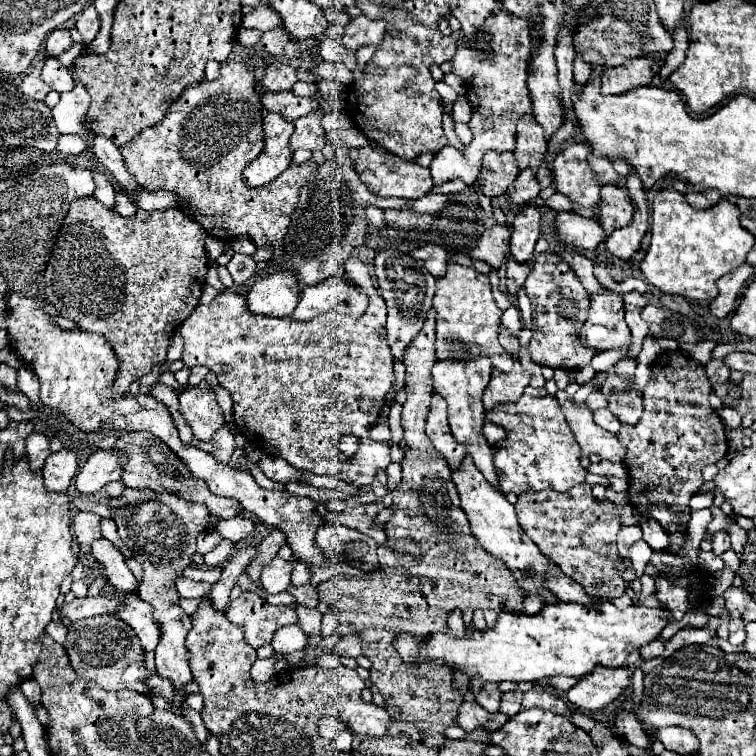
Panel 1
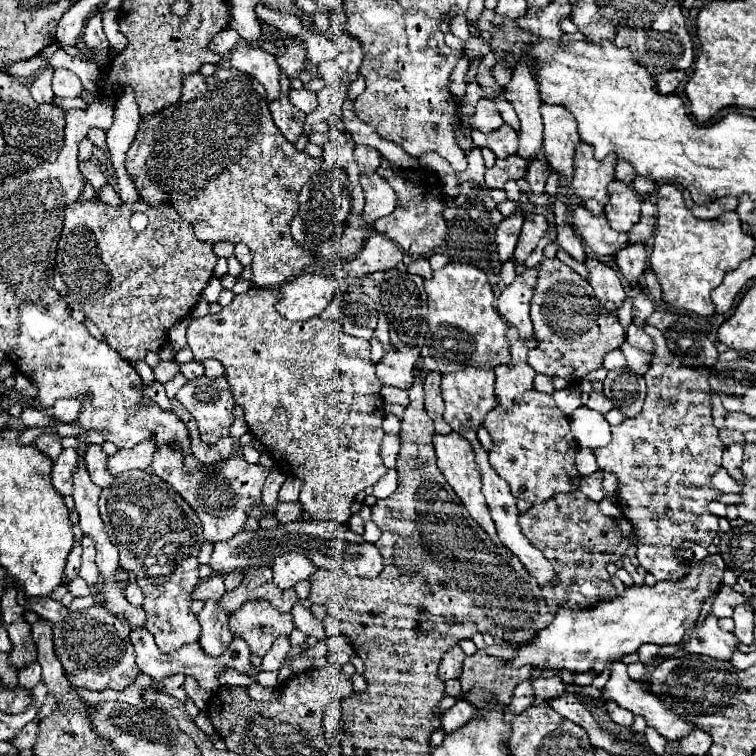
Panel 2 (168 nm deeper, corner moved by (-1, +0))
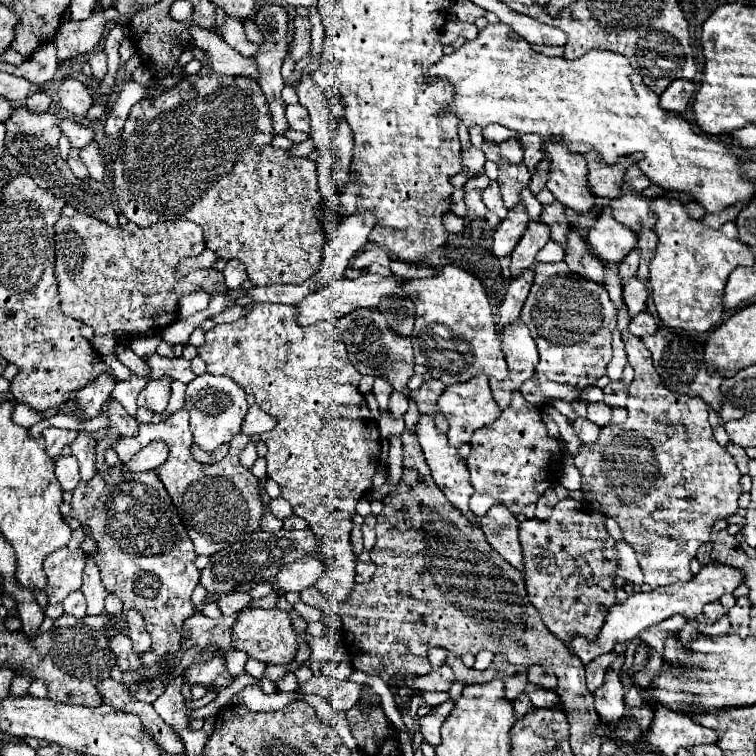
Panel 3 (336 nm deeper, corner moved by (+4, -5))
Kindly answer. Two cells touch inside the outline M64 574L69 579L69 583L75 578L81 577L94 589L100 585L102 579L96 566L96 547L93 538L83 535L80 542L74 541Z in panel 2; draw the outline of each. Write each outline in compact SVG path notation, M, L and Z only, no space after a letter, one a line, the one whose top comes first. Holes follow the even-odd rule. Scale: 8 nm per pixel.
M83 535L80 546L82 556L80 559L79 577L86 580L87 584L95 589L100 585L102 579L96 566L96 547L93 538L90 538L88 535Z
M74 541L74 545L71 550L71 553L69 553L64 572L64 574L69 579L69 583L71 583L72 580L75 580L75 578L79 577L81 556L82 556L82 549L80 546L80 542Z

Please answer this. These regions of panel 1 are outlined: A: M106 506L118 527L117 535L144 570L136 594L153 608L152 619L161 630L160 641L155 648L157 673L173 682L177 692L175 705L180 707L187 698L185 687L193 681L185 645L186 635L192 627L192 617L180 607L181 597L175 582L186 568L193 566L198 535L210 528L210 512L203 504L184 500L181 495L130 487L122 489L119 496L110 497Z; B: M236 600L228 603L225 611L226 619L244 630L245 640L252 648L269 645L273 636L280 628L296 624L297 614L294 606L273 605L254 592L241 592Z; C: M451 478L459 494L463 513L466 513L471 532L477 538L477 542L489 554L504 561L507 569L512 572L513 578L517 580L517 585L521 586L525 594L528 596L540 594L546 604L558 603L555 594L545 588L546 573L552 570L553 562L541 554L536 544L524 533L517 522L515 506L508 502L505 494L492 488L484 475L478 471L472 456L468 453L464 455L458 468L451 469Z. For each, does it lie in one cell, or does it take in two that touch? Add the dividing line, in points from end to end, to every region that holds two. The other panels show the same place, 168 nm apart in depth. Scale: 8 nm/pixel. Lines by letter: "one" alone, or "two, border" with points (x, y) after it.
A: one
B: one
C: one

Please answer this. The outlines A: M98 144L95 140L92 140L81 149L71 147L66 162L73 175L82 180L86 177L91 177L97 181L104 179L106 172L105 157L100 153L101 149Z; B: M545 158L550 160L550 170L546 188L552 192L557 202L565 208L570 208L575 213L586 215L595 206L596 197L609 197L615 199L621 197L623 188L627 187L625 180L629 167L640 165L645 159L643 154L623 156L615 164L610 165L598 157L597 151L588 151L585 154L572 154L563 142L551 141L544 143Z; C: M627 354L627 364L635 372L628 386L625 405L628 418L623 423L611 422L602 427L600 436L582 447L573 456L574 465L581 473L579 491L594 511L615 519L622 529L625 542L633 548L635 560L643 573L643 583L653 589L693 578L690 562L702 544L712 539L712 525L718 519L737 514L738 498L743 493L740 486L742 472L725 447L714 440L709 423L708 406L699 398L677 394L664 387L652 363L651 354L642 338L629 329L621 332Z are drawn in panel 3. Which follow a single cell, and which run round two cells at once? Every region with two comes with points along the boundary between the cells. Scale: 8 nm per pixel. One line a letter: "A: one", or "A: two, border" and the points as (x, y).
A: two, border (81, 149), (79, 157), (84, 163), (89, 176)
B: two, border (583, 154), (588, 172), (588, 186), (595, 197)
C: one

